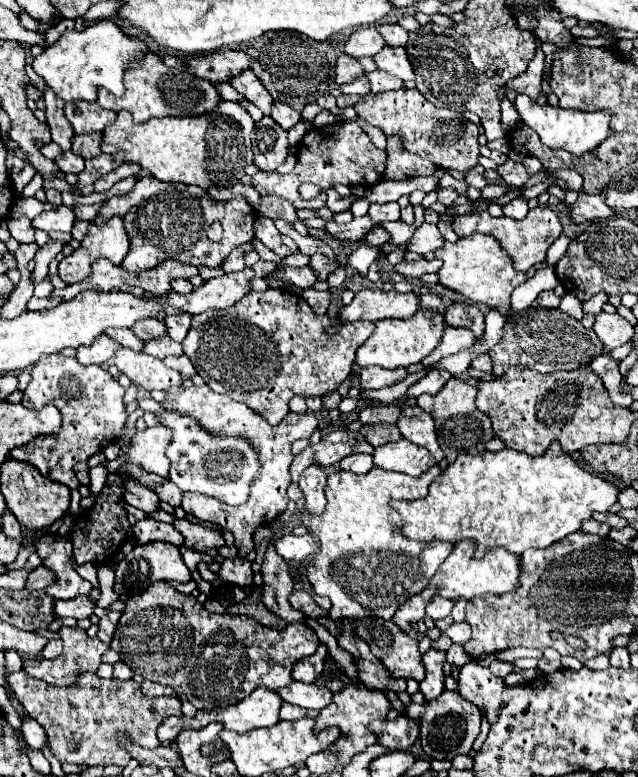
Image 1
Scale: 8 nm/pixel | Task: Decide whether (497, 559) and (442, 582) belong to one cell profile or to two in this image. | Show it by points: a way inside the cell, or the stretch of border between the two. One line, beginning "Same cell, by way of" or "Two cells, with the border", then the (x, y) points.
Same cell, by way of (473, 570)

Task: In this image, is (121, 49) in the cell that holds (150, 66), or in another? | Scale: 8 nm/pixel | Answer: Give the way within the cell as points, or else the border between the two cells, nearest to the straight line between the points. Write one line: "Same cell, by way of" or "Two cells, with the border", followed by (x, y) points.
Two cells, with the border (122, 96), (126, 93), (124, 72), (127, 71), (131, 63), (143, 59), (145, 53), (148, 53), (151, 49)

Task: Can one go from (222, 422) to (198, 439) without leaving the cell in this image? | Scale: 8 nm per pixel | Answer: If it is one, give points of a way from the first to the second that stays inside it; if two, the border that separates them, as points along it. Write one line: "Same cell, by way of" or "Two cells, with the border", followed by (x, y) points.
Two cells, with the border (193, 419), (196, 419), (197, 423), (200, 423), (201, 427), (205, 428), (205, 431), (210, 431), (211, 433), (213, 433), (213, 435), (238, 435)

